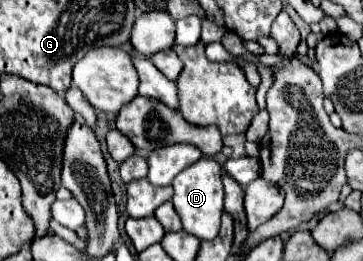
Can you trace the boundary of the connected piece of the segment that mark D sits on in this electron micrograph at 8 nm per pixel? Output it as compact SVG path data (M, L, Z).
M200 159L196 165L180 171L172 183L174 187L174 209L178 211L184 229L198 239L214 239L220 231L220 217L224 213L224 187L220 179L222 167L214 159Z

